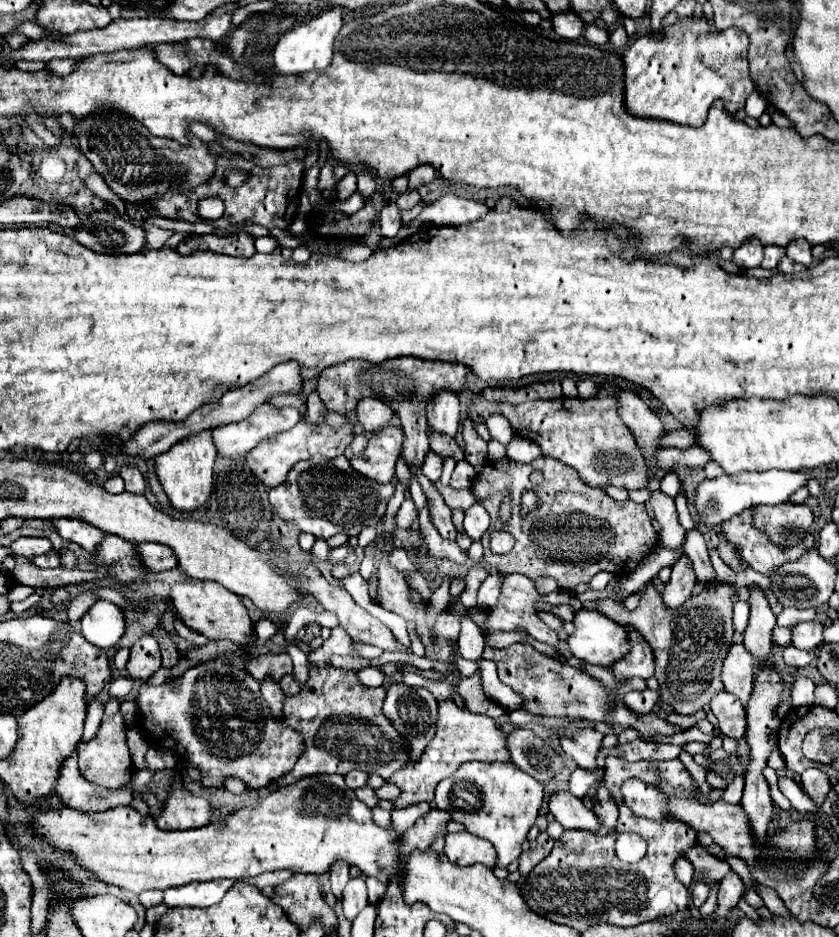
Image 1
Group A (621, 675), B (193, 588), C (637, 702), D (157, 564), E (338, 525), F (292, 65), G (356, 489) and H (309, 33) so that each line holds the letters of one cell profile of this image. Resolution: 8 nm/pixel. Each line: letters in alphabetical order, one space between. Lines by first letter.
A
B
C
D
E G
F H

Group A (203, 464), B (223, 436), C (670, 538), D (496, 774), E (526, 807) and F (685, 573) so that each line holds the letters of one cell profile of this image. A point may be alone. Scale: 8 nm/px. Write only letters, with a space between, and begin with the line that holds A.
A
B
C
D E
F

